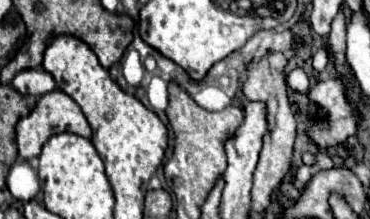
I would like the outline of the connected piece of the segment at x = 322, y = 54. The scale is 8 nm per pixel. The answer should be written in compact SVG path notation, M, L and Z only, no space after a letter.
M326 46L318 48L318 50L316 50L316 54L314 54L314 68L316 68L318 72L322 72L322 70L326 68L328 60L330 60L330 50L328 50Z

